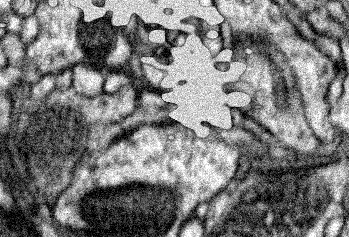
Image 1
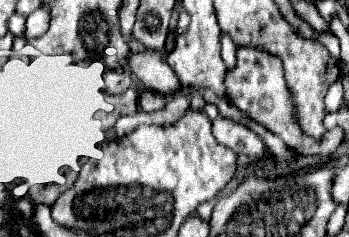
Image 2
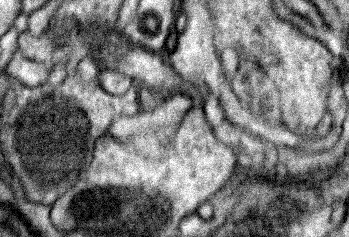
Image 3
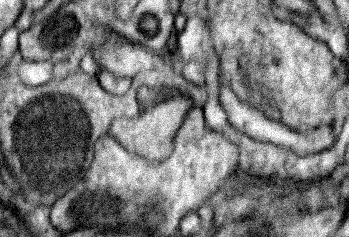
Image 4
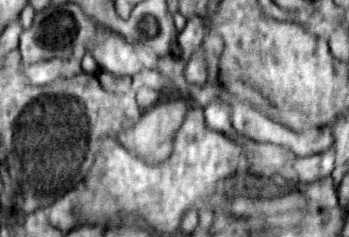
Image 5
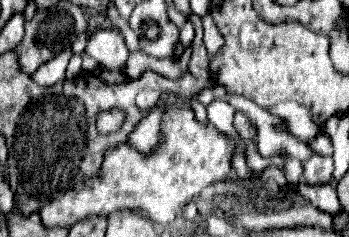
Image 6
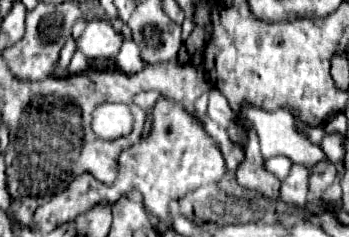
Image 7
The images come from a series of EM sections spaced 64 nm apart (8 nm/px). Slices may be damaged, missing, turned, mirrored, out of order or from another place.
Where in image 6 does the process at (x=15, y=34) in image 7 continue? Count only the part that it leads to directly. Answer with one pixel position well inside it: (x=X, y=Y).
(x=13, y=32)

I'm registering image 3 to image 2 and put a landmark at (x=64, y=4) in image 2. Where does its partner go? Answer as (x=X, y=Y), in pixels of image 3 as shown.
(x=64, y=4)

